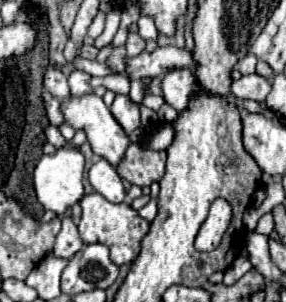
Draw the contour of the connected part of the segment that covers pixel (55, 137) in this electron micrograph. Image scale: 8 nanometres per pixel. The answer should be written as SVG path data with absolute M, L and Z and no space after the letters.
M52 124L46 128L46 140L48 140L50 144L54 144L56 148L62 148L62 146L64 146L64 142L66 142L66 140L64 140L64 136L60 134L60 130L58 130L56 126L52 126Z

